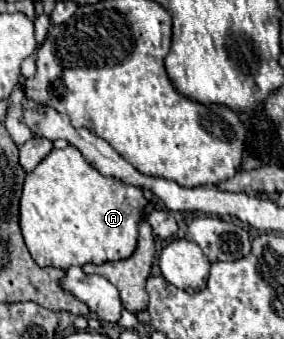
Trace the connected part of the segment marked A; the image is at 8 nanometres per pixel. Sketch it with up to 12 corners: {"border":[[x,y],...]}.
{"border":[[75,146],[27,174],[19,204],[39,266],[135,252],[143,192]]}

